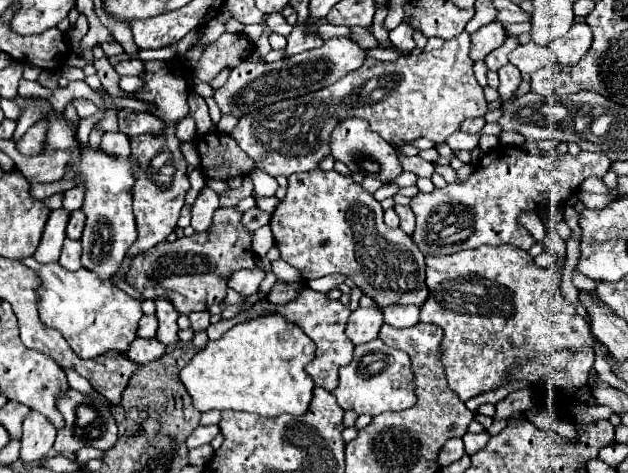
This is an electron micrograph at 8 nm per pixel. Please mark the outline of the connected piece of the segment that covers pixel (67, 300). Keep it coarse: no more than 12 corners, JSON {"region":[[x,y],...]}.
{"region":[[23,261],[73,353],[127,355],[141,301],[93,271]]}

